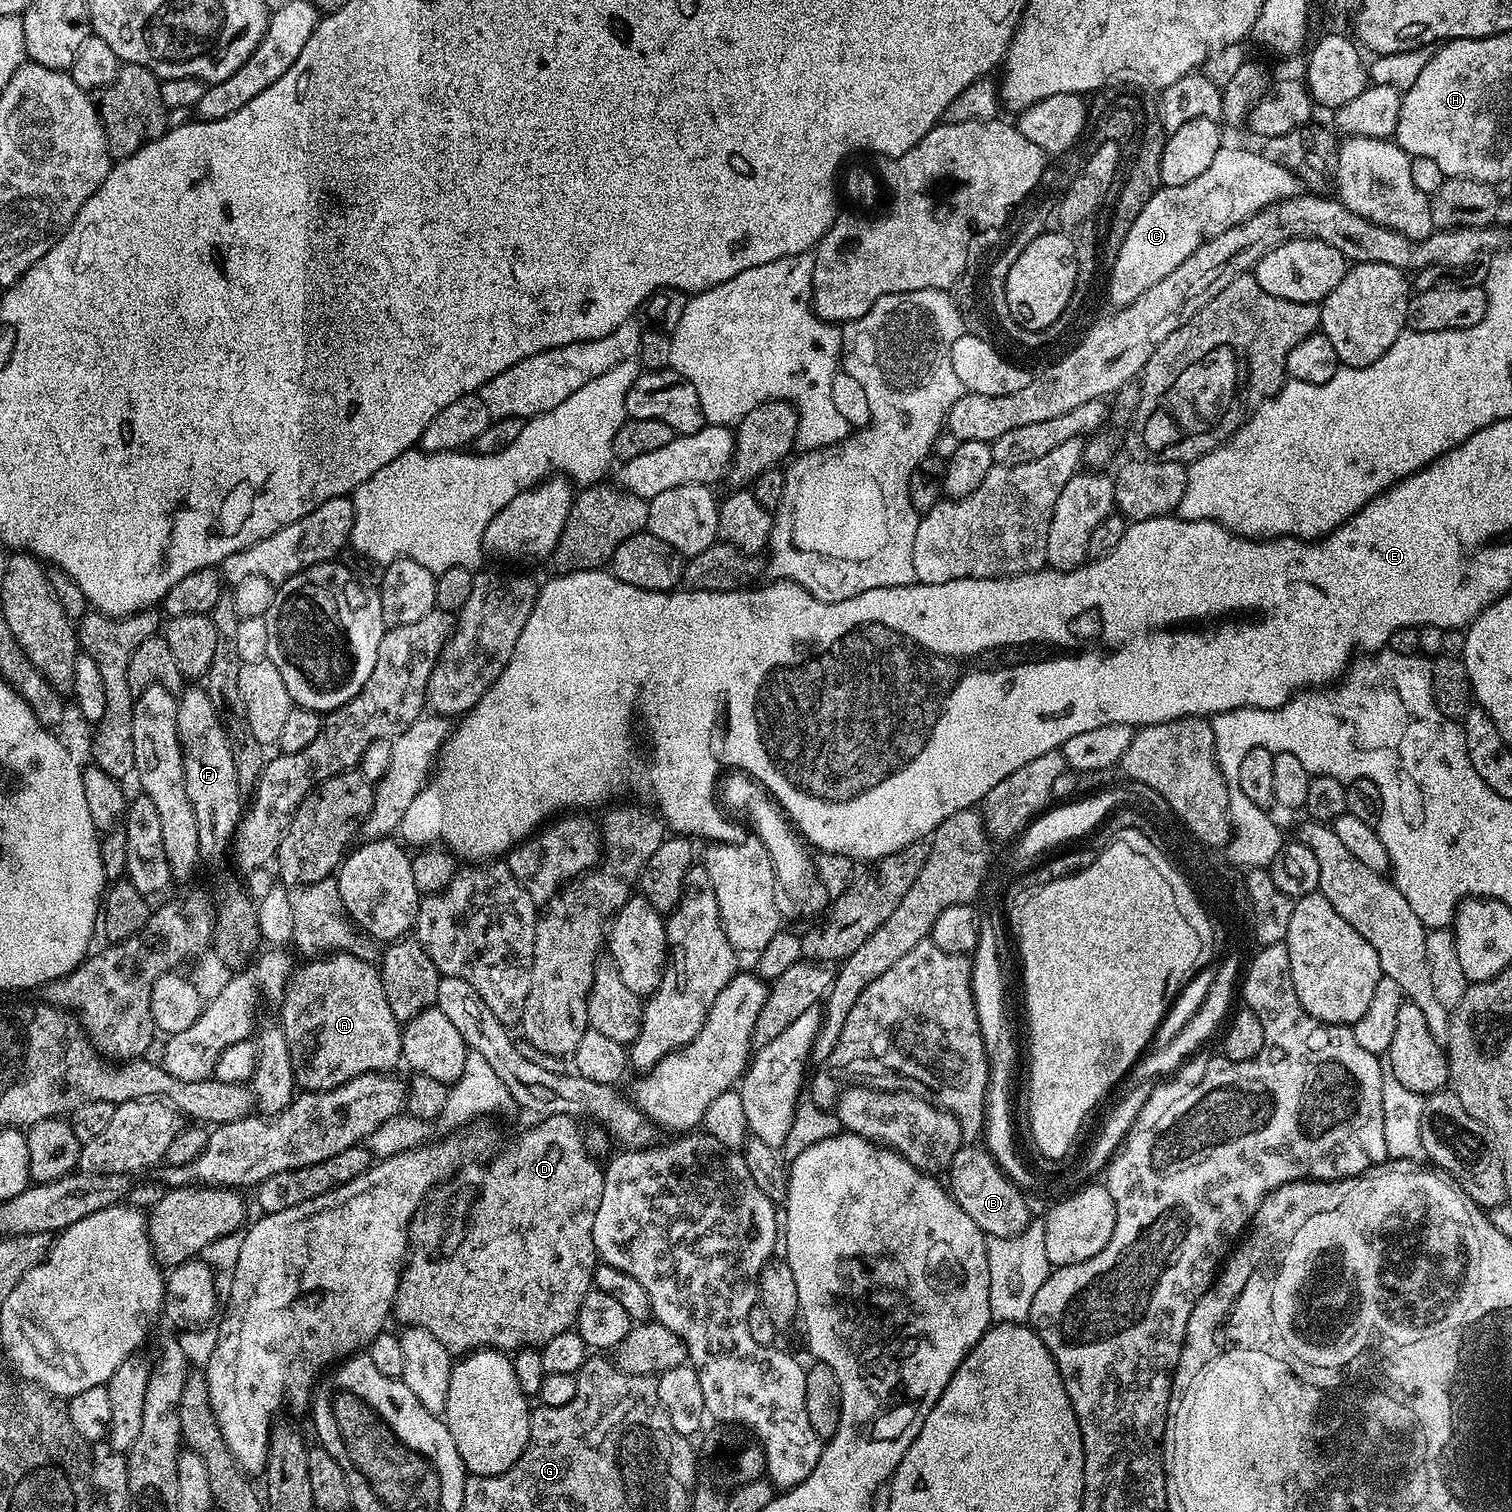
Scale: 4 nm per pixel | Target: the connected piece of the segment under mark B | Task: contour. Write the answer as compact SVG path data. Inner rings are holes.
M961 1146L947 1169L947 1187L953 1200L974 1218L974 1222L989 1237L1016 1236L1030 1223L1025 1193L1002 1171L991 1152L980 1146Z

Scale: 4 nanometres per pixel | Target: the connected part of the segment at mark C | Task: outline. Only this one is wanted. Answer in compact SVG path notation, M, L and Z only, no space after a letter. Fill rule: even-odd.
M1221 146L1218 154L1214 154L1214 162L1194 182L1186 182L1186 186L1161 186L1127 225L1128 233L1116 252L1112 277L1108 280L1109 302L1117 309L1125 308L1142 290L1150 290L1154 282L1162 282L1174 266L1182 266L1207 237L1222 234L1266 206L1297 195L1301 188L1293 172L1278 166L1278 162L1270 162L1263 151Z

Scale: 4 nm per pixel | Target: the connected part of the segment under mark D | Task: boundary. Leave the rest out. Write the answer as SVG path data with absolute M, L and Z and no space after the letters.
M575 1116L543 1117L533 1128L526 1129L509 1148L501 1147L485 1163L489 1163L485 1168L472 1166L461 1171L458 1176L460 1181L457 1184L449 1183L449 1188L437 1198L436 1205L433 1208L425 1207L415 1217L410 1228L410 1251L400 1274L394 1301L394 1316L401 1320L401 1325L430 1330L430 1334L434 1334L434 1338L438 1338L438 1342L442 1342L442 1346L453 1354L467 1354L482 1348L512 1354L521 1348L542 1346L550 1342L554 1334L562 1334L575 1325L584 1296L594 1288L594 1269L598 1263L594 1246L594 1214L598 1214L598 1206L602 1206L604 1189L604 1168L598 1161L592 1160L596 1158L586 1143L585 1133L580 1133L576 1124L579 1123Z

